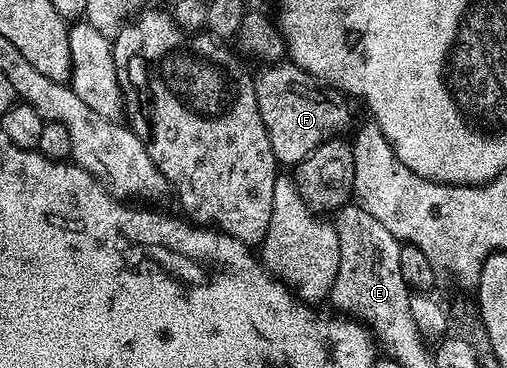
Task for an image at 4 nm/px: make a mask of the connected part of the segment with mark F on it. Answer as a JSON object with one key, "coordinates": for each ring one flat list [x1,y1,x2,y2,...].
{"coordinates":[[289,60,262,68,262,71,256,74,254,91,260,104,264,128,268,128,272,152,282,164,304,161,318,145,341,135,341,130,350,118,350,110,346,107,347,99,341,93,330,92,330,95,326,95,323,83]]}

